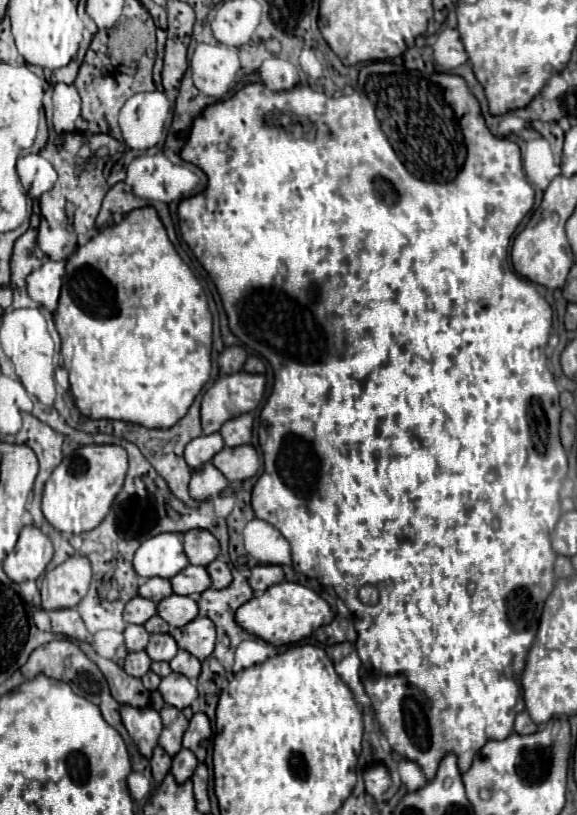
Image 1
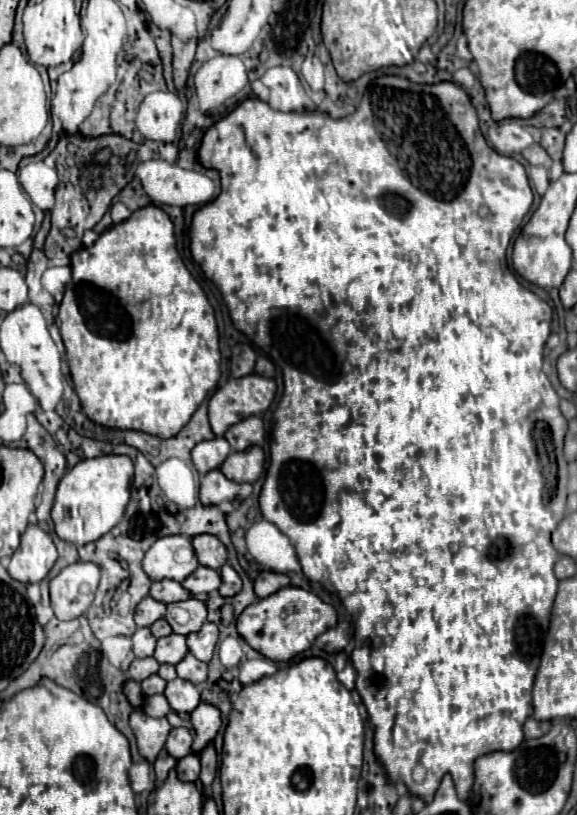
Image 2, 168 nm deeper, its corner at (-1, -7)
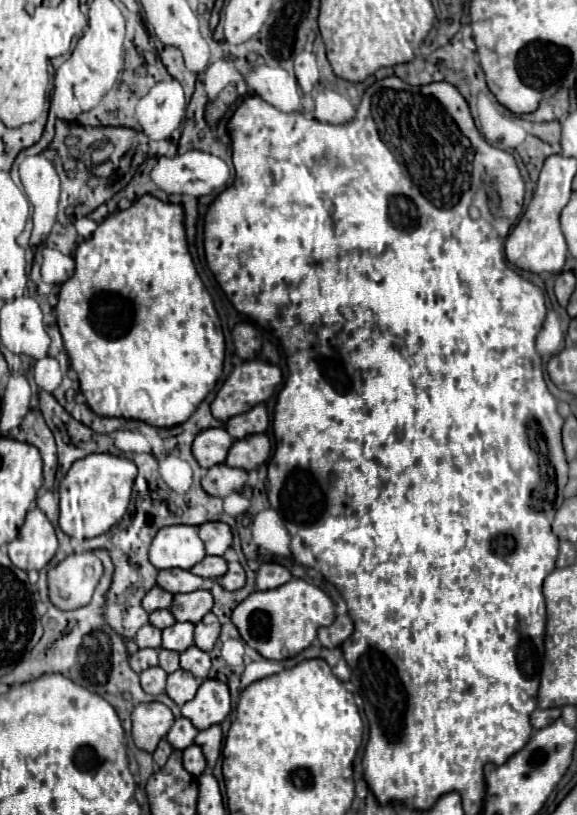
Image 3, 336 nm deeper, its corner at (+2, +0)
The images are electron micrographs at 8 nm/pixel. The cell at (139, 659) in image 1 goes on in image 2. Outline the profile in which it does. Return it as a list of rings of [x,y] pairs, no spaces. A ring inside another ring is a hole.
[[[136,658],[132,664],[130,664],[130,670],[128,670],[128,676],[136,682],[142,682],[146,680],[150,674],[158,672],[158,662],[156,658]]]

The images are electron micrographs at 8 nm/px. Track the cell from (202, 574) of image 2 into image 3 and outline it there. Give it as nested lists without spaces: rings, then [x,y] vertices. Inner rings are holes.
[[[205,557],[201,563],[197,563],[191,573],[203,577],[203,579],[217,579],[227,573],[227,561],[223,557]]]

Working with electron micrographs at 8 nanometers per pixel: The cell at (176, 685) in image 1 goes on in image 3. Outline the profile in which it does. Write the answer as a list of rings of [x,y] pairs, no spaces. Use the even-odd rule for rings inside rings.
[[[179,669],[167,677],[167,695],[181,707],[187,701],[191,701],[197,693],[197,681],[191,673]]]

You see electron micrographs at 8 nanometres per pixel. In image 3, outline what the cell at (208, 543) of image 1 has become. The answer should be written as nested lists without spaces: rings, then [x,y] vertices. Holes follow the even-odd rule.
[[[203,523],[199,525],[199,537],[207,555],[221,557],[231,547],[231,529],[227,523]]]

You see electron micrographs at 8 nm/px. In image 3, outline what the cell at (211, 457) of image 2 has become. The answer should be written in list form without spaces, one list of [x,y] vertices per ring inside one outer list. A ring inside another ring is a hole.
[[[223,427],[205,429],[193,441],[193,455],[201,467],[209,469],[209,467],[225,461],[231,443],[233,443],[233,439]]]

